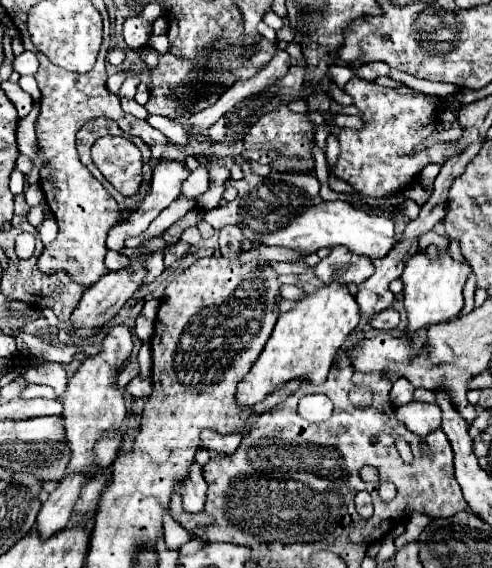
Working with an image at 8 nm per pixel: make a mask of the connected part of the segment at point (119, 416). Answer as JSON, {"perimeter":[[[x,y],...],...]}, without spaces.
{"perimeter":[[[127,324],[113,326],[107,336],[97,344],[99,352],[93,356],[85,356],[77,368],[77,372],[71,376],[61,404],[63,404],[63,416],[65,416],[65,432],[71,448],[71,460],[67,466],[67,474],[77,474],[79,470],[91,470],[93,468],[93,446],[99,440],[101,434],[107,430],[117,430],[123,424],[123,418],[127,414],[123,392],[117,390],[115,378],[119,372],[119,366],[129,360],[133,350],[133,334]]]}

